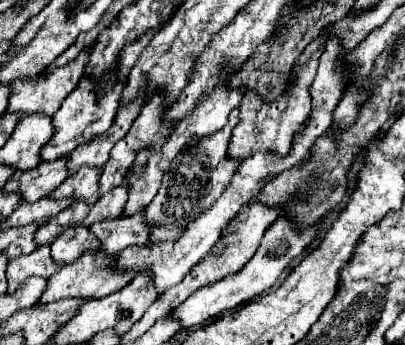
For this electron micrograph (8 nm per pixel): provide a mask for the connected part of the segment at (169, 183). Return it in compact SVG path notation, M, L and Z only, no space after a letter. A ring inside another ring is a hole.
M236 108L230 112L228 124L222 130L214 132L214 136L194 136L188 142L188 146L180 150L178 156L172 160L168 172L162 178L158 194L146 206L148 218L152 222L152 238L150 238L152 242L176 240L186 230L186 224L194 220L194 216L198 216L198 212L204 212L206 208L210 208L210 204L214 204L214 200L218 200L222 188L226 188L230 176L236 172L240 164L238 160L232 160L226 152L232 130L236 128L238 122L240 122L240 110Z

